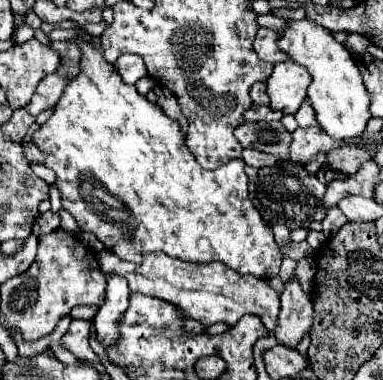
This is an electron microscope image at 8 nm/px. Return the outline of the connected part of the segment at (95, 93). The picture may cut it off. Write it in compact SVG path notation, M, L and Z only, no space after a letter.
M74 39L74 41L82 51L80 61L78 61L80 73L76 77L68 79L66 89L64 89L62 97L58 99L58 103L56 103L56 107L52 111L52 117L32 133L32 141L36 143L36 147L40 147L40 151L46 153L44 165L56 173L56 183L54 185L58 187L58 191L62 195L62 207L76 219L80 231L94 233L106 245L106 249L114 251L120 259L126 259L126 261L132 261L132 263L140 263L140 253L162 251L162 253L168 253L168 255L178 255L178 257L188 259L188 261L200 261L200 263L204 263L204 261L222 261L224 265L228 265L230 269L238 271L240 275L254 275L254 277L262 277L262 279L276 277L278 271L280 271L280 263L282 263L280 247L274 241L272 229L268 229L264 225L262 215L258 213L258 209L252 205L252 201L248 197L248 175L244 173L246 163L242 159L234 159L232 163L228 163L224 167L218 167L218 169L212 169L212 171L200 167L196 157L184 145L184 133L180 131L180 127L172 119L168 119L164 115L160 105L150 103L144 95L140 95L136 91L134 85L124 85L120 75L116 75L116 65L108 63L102 57L100 47L94 47L92 43L88 43L84 39Z

